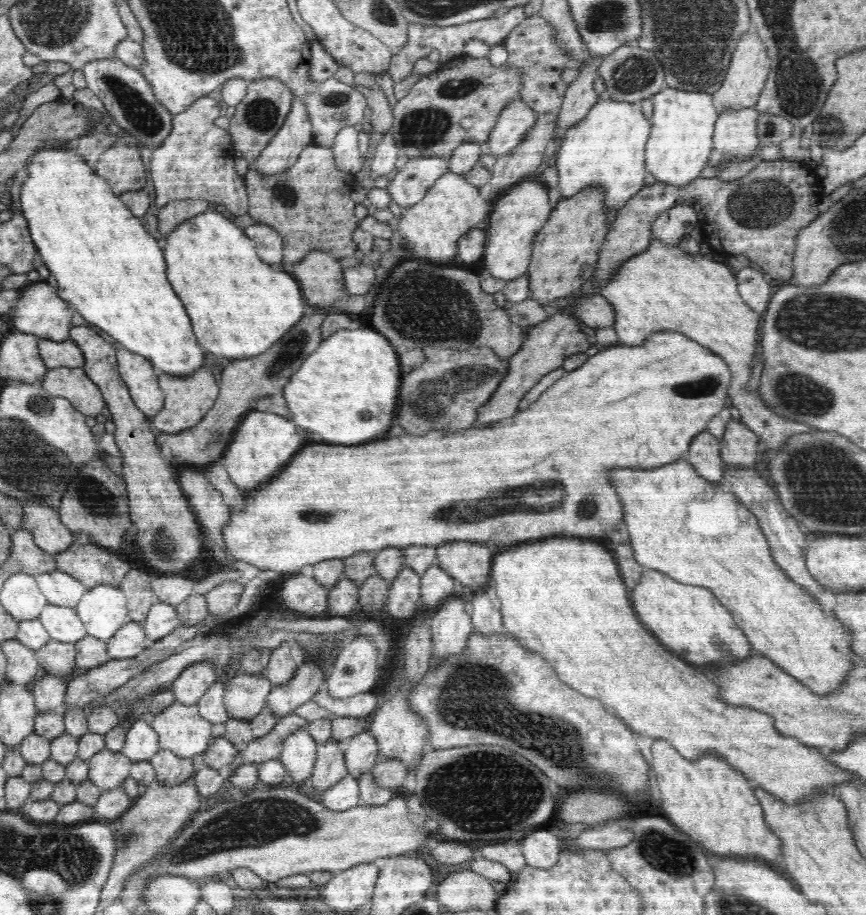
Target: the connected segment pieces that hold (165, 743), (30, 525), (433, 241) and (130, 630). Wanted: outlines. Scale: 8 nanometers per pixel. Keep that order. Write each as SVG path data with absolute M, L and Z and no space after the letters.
M174 702L149 721L158 733L161 749L170 750L179 758L194 760L202 756L213 740L213 723L199 715L197 705Z
M43 502L23 503L22 526L32 533L36 546L55 556L73 545L75 533L59 517L59 509Z
M446 173L430 188L423 200L403 208L399 221L404 244L410 258L442 266L452 266L456 260L457 242L469 230L478 229L487 220L492 206L482 197L479 188L468 183L463 175Z
M128 622L118 629L118 632L106 641L107 654L112 660L124 660L138 656L145 650L144 640L146 640L143 626L138 622Z

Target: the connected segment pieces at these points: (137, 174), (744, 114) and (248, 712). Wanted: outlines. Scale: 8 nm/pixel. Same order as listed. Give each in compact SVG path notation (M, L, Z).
M124 136L100 156L95 168L95 174L108 181L117 196L138 192L148 182L141 151Z
M755 107L726 109L718 113L714 126L713 147L725 161L740 156L750 158L762 147L756 135L760 113Z
M237 674L225 686L224 704L229 718L249 721L267 704L274 685L263 675Z

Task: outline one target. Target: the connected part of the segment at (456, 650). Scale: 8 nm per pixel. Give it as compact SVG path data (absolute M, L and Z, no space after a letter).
M448 597L436 612L426 617L434 644L434 662L439 663L466 650L466 642L474 630L462 597Z

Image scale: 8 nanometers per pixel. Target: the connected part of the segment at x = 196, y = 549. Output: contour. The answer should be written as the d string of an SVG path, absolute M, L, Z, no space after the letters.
M90 326L72 327L69 338L82 349L84 372L100 389L112 415L113 434L121 454L122 476L129 498L130 518L137 528L134 542L140 547L145 569L160 575L180 575L202 558L201 552L207 544L195 513L170 469L169 456L156 445L157 436L148 425L150 419L135 406L129 388L119 375L116 349Z

